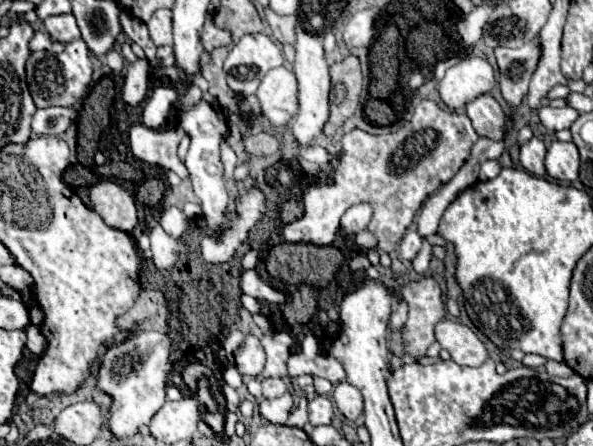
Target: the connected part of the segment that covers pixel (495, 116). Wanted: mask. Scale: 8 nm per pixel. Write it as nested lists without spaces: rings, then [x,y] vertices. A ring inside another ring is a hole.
[[[481,94],[467,104],[467,116],[473,122],[473,128],[479,136],[501,138],[505,128],[505,112],[491,94]]]

